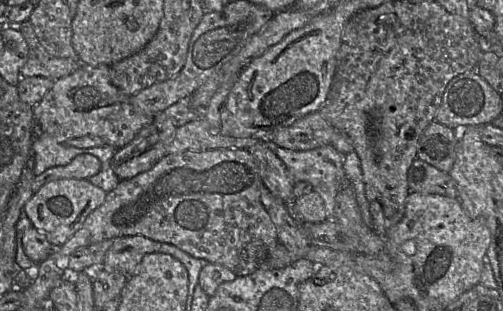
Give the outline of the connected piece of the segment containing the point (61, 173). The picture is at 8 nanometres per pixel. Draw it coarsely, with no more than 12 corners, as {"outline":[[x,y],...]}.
{"outline":[[78,155],[68,165],[35,176],[32,193],[60,179],[88,179],[101,170],[100,160]]}

